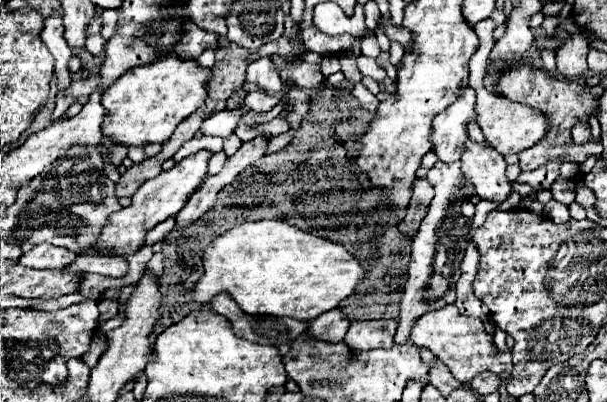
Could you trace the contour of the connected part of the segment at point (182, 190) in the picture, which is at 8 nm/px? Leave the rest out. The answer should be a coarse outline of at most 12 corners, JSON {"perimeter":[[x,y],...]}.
{"perimeter":[[208,149],[148,179],[112,213],[96,243],[136,253],[208,177]]}

